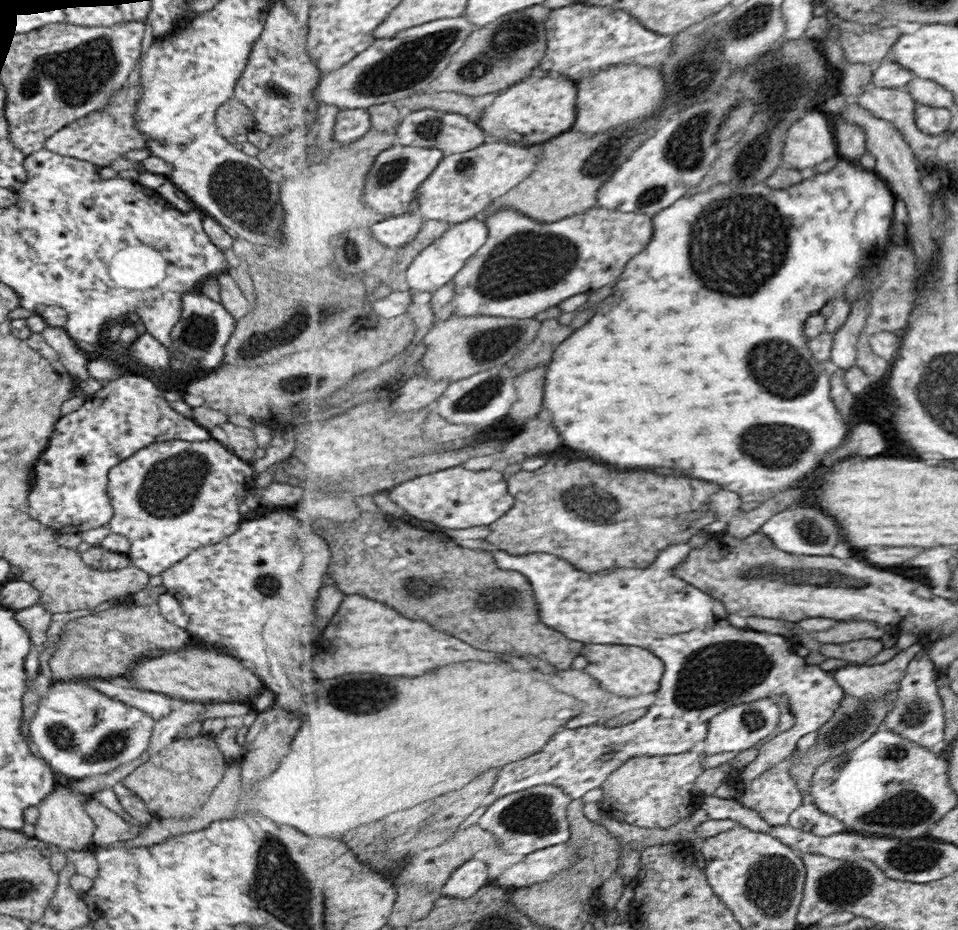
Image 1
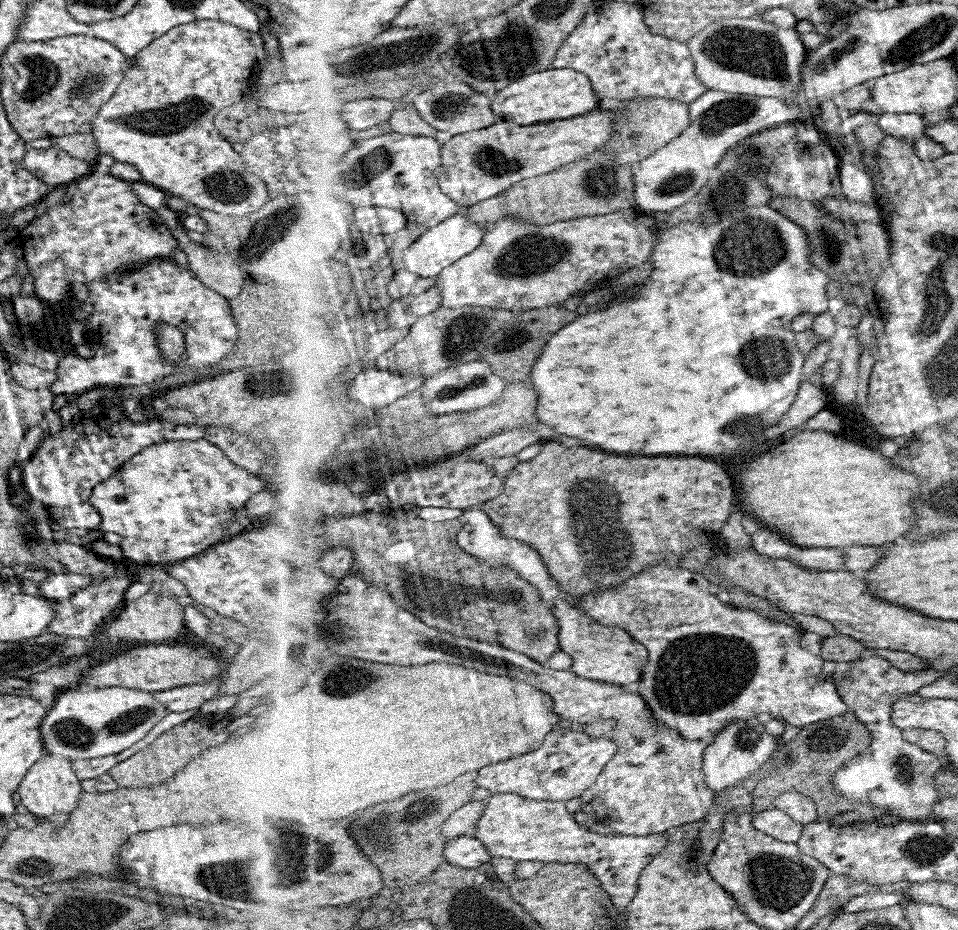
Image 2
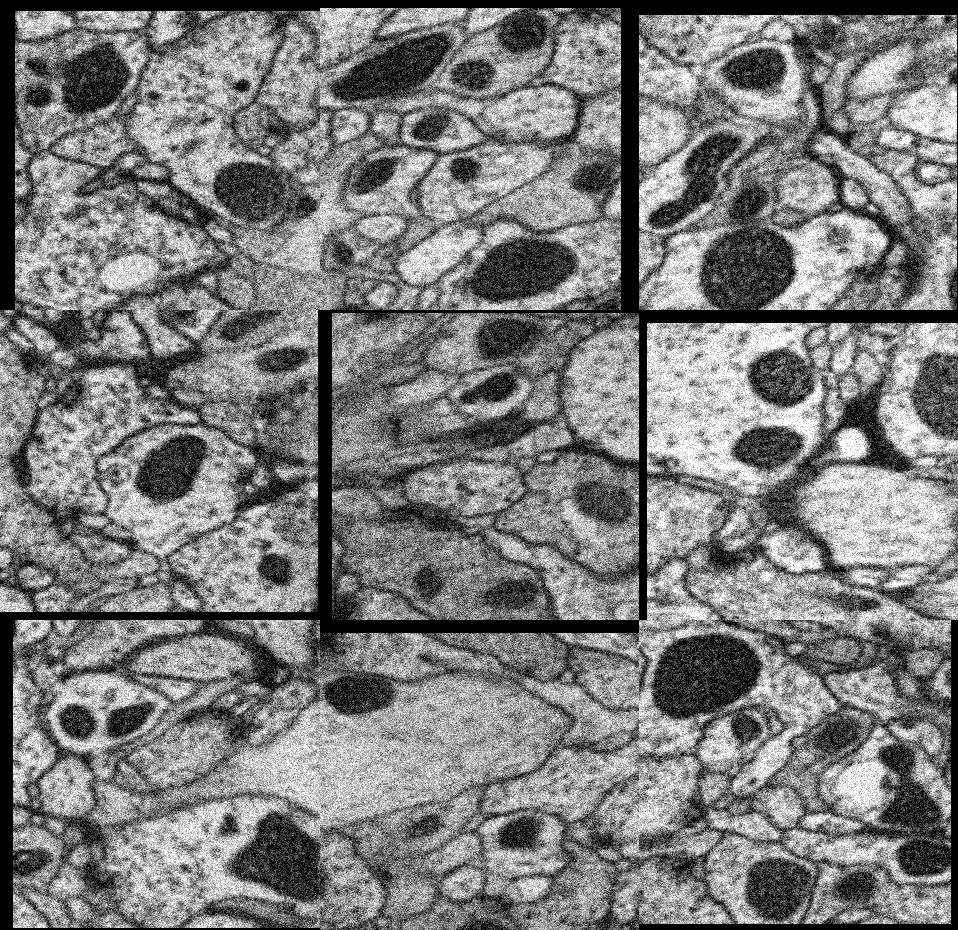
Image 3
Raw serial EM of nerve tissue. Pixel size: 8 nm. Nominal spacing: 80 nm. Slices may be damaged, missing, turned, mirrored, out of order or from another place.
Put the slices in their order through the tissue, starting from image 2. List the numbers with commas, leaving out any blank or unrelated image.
2, 3, 1

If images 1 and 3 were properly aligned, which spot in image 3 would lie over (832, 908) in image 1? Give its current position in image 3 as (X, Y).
(844, 911)

